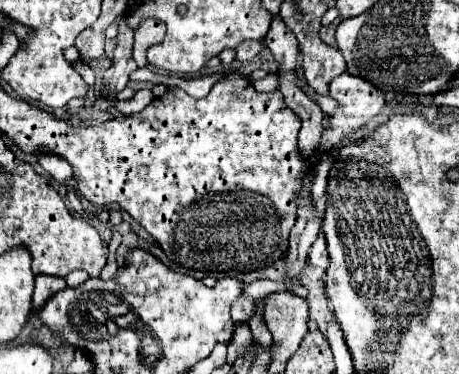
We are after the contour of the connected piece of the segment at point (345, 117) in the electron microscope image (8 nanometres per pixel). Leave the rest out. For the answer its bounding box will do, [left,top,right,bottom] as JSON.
[318,72,386,152]

